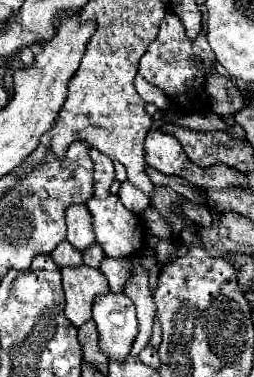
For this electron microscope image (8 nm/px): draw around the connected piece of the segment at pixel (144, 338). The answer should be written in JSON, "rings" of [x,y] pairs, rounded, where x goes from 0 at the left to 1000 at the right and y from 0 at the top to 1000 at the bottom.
{"rings":[[[531,676],[531,729],[516,735],[516,751],[492,761],[492,782],[531,804],[539,814],[539,851],[547,851],[547,883],[524,905],[516,920],[516,947],[547,942],[594,899],[594,873],[602,873],[602,841],[610,841],[610,798],[587,772],[587,745],[579,724],[555,708],[555,676]]]}

